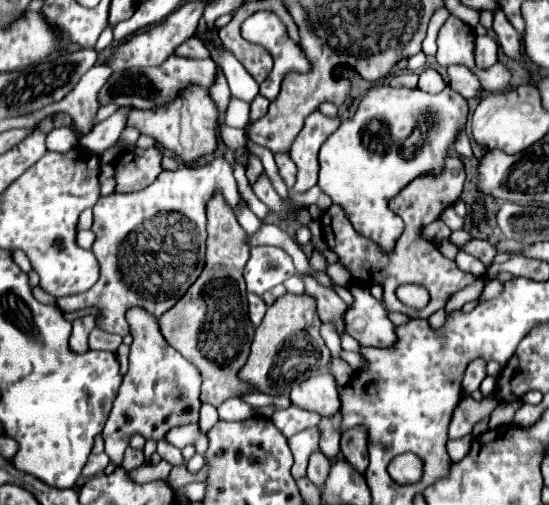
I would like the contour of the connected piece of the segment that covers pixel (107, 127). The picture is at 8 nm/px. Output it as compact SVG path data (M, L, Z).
M132 105L120 107L112 117L108 117L98 127L94 127L92 133L88 133L86 137L82 137L80 145L86 147L88 151L96 153L96 155L100 155L108 147L112 147L120 139L122 131L126 129L126 119L128 119L128 111L130 109L132 109Z

